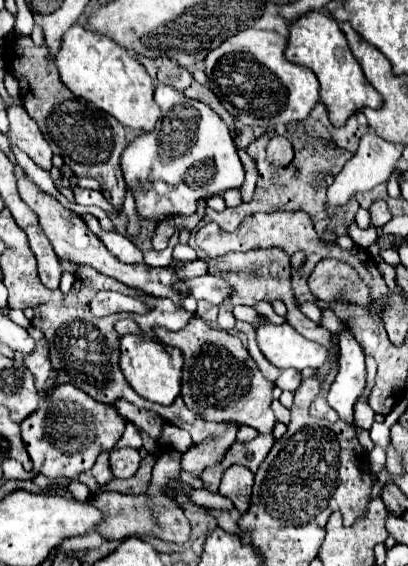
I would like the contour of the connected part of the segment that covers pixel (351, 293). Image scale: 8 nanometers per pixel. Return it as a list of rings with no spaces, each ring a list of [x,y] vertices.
[[[326,258],[316,264],[308,278],[312,294],[322,302],[358,302],[368,306],[368,286],[356,276],[354,268]]]

